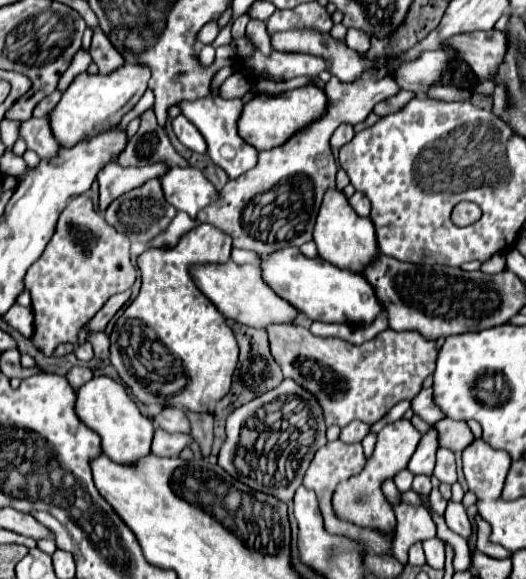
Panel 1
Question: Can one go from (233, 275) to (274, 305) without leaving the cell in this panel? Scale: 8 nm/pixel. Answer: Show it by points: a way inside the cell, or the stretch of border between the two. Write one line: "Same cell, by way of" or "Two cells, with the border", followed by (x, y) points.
Same cell, by way of (254, 286)

